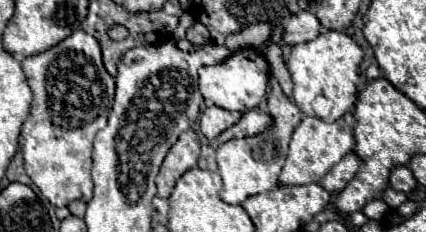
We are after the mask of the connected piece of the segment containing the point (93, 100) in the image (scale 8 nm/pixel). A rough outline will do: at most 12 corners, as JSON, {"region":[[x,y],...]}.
{"region":[[75,30],[23,58],[25,170],[53,206],[89,202],[115,80]]}

